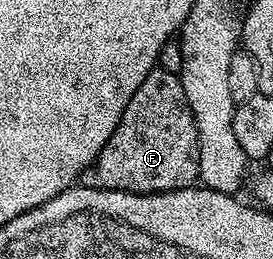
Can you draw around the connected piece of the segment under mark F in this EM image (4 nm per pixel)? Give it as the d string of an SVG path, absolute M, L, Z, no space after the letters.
M156 67L152 69L149 75L145 75L145 83L141 83L141 87L137 87L137 91L133 91L133 99L129 99L129 103L125 107L125 111L121 115L121 119L117 123L113 135L109 135L105 147L101 147L101 151L95 156L94 163L83 170L81 185L84 189L112 189L113 191L121 191L122 193L168 193L174 189L192 188L199 181L200 163L199 136L197 135L197 127L195 126L195 117L191 113L183 85L179 81L179 75L178 73L170 73Z

